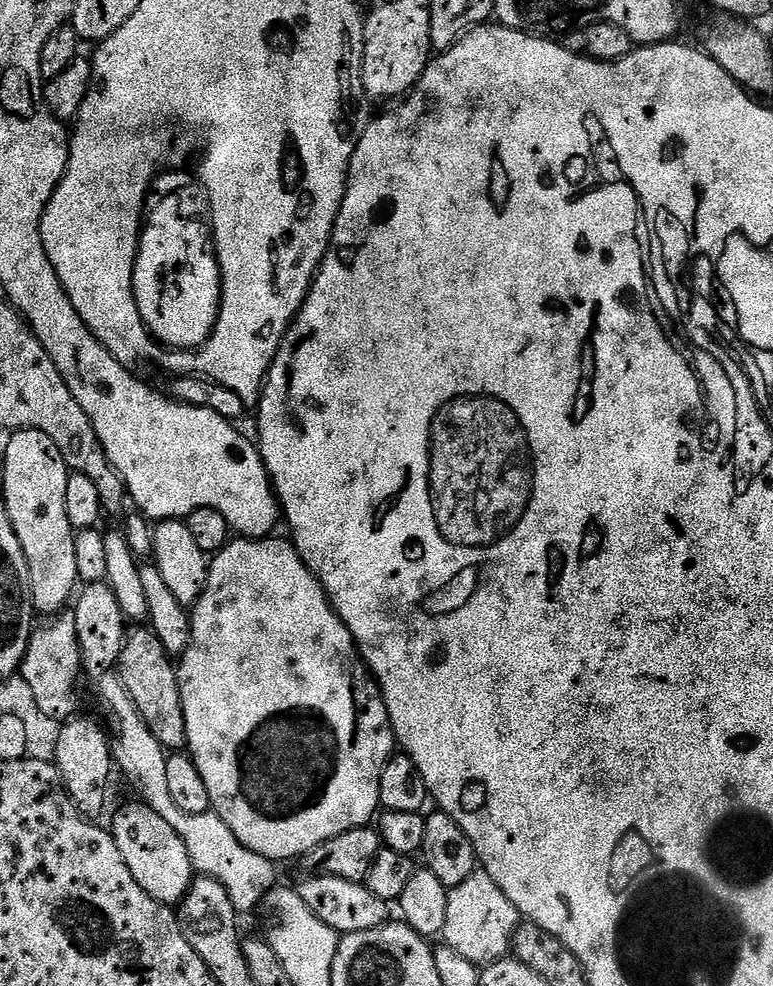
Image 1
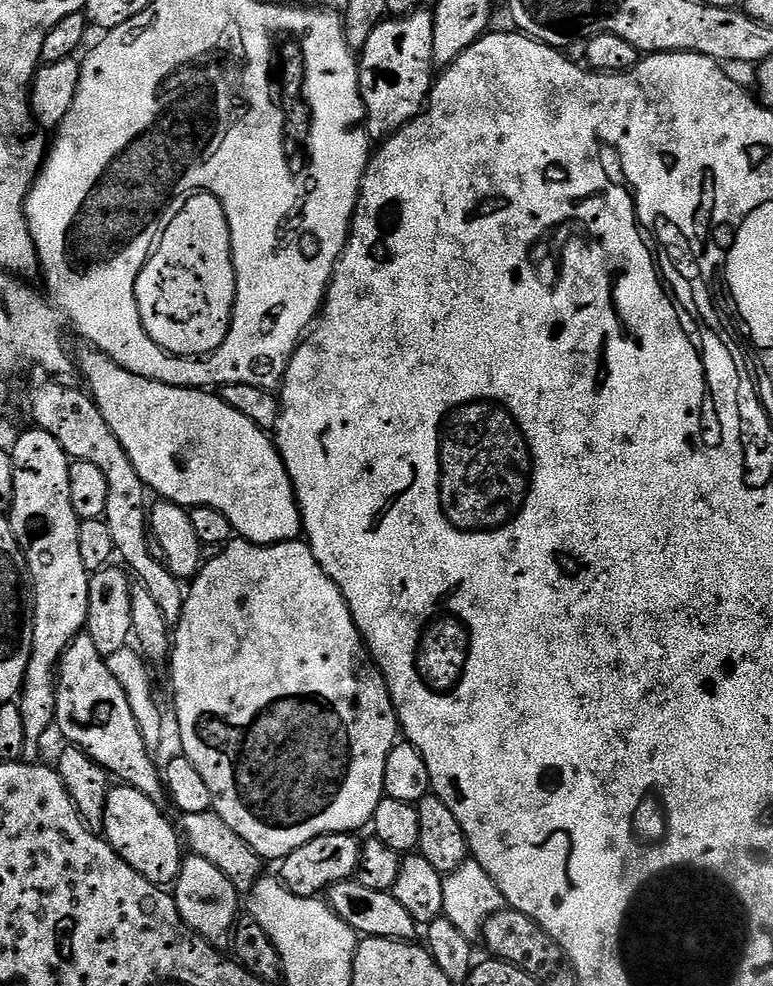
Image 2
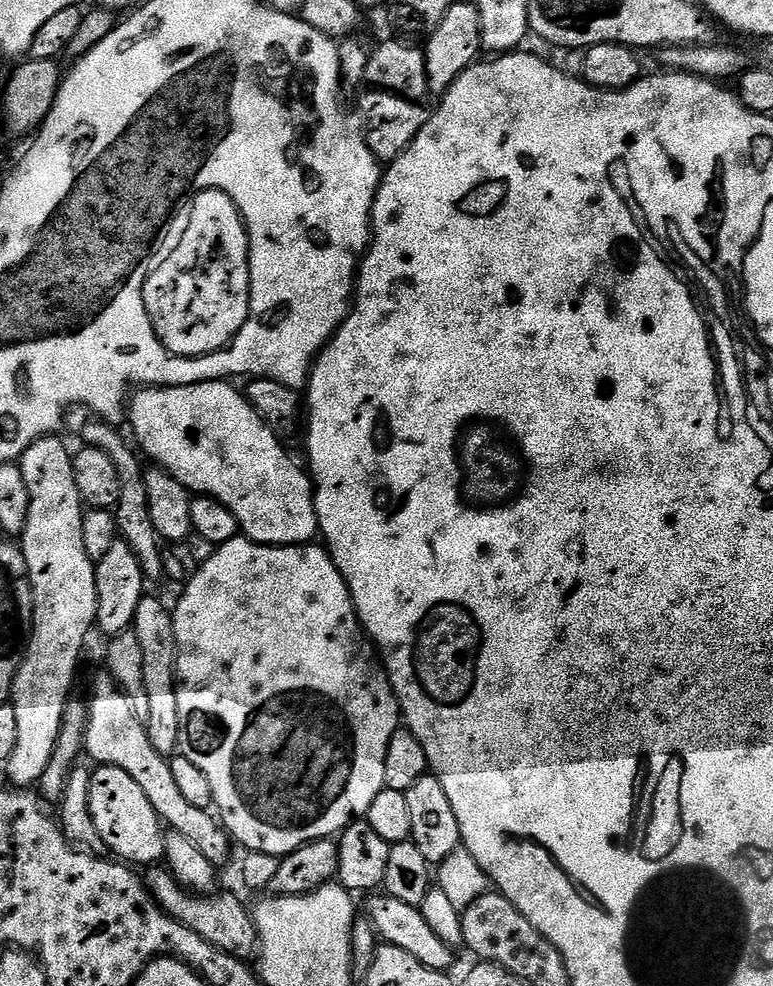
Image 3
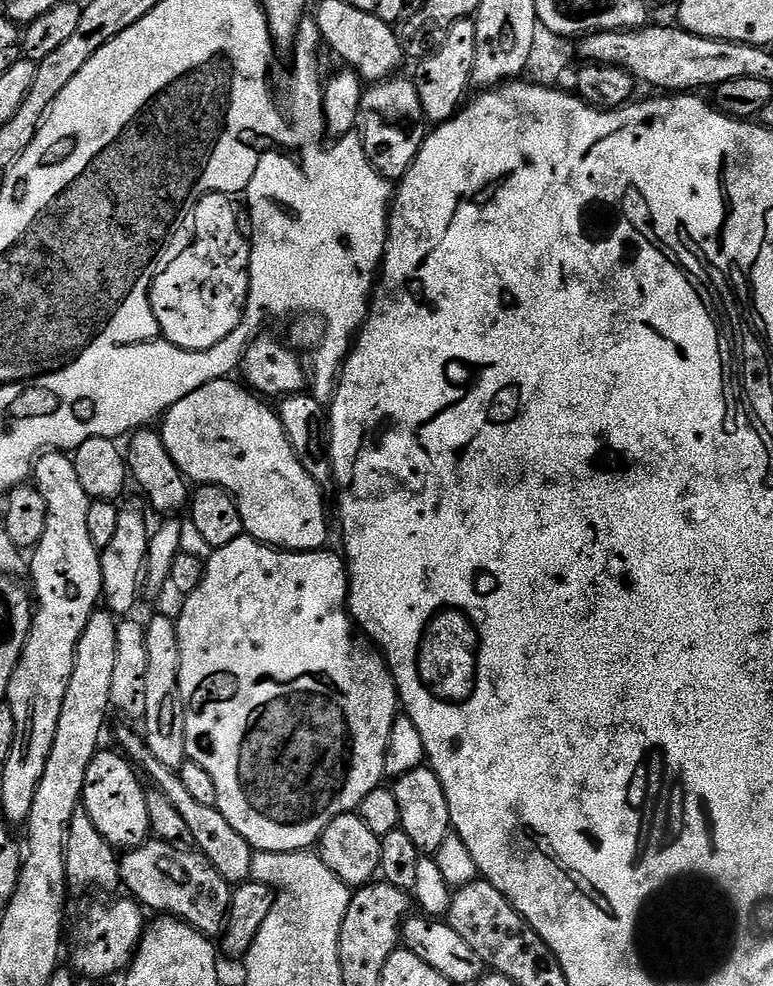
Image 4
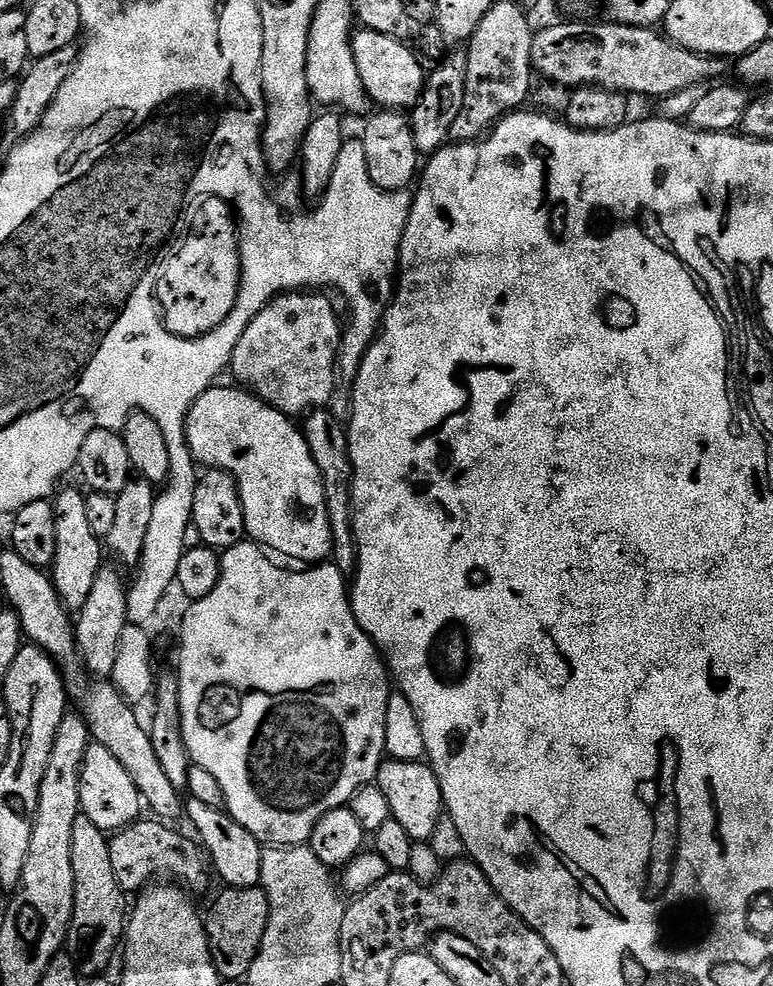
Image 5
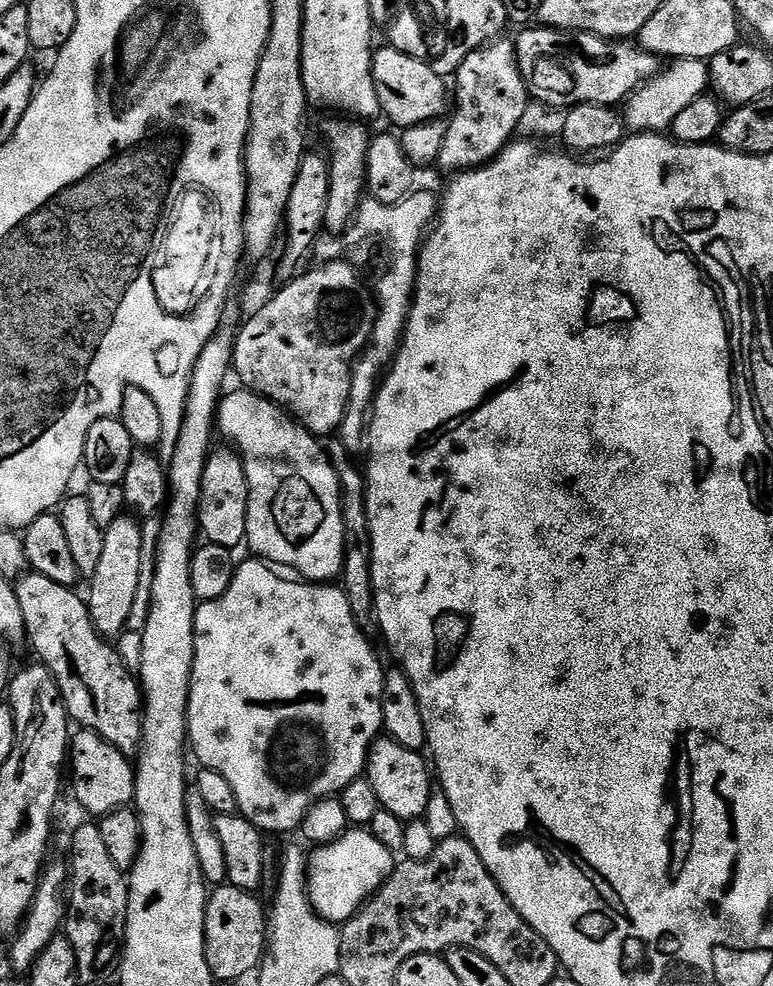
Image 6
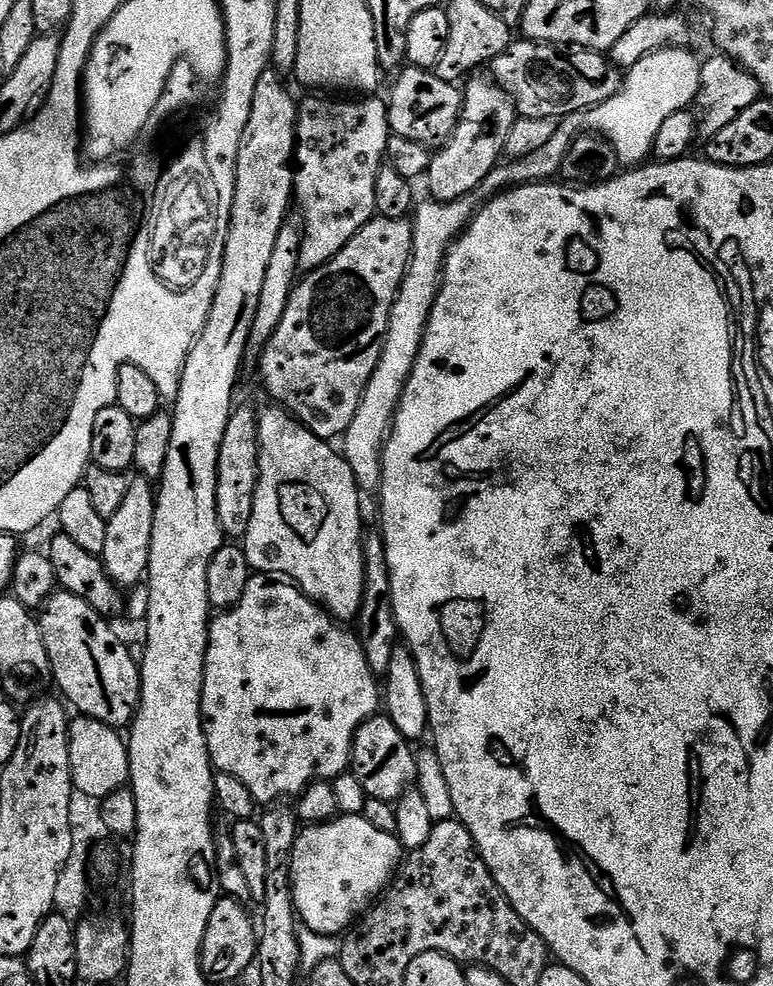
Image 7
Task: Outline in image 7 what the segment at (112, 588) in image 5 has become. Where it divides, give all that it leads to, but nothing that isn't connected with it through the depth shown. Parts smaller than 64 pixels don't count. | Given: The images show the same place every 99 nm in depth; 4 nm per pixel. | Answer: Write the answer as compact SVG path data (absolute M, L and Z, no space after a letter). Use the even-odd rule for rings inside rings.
M141 476L133 477L127 486L126 497L117 514L108 519L106 546L104 547L104 568L110 578L121 589L132 588L148 575L150 562L150 542L154 530L156 513L156 490L153 483Z

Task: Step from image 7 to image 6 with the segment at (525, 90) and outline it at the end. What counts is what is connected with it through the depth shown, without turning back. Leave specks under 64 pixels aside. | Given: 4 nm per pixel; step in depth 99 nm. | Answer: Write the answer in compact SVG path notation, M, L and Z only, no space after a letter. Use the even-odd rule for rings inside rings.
M528 26L523 30L525 32L514 40L516 65L526 82L529 97L551 108L570 109L576 104L623 105L633 92L637 92L646 81L654 79L662 70L661 57L641 48L639 43L624 38L607 40L604 36L595 36L589 32L564 32L560 28L543 26Z

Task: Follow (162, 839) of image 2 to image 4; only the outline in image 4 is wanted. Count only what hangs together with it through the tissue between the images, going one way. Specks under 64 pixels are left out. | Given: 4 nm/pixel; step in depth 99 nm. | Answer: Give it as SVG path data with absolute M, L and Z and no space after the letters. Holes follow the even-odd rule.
M116 750L97 752L96 757L92 759L86 770L84 799L82 801L83 811L88 812L90 822L94 822L94 826L98 826L98 834L102 834L102 838L106 838L106 842L110 842L117 850L137 848L150 836L150 814L146 814L146 788L145 785L140 785L139 779L141 780L141 777L138 775L137 769Z

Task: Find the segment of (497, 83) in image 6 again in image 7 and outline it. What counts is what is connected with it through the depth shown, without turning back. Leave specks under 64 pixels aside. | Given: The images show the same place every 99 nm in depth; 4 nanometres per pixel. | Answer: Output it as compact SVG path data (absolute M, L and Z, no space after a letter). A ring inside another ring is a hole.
M476 74L463 85L464 108L460 112L460 121L449 138L448 143L431 157L426 181L428 196L433 200L447 202L460 200L476 191L476 187L494 170L505 155L510 130L518 119L516 104L496 85L496 81L484 74Z

